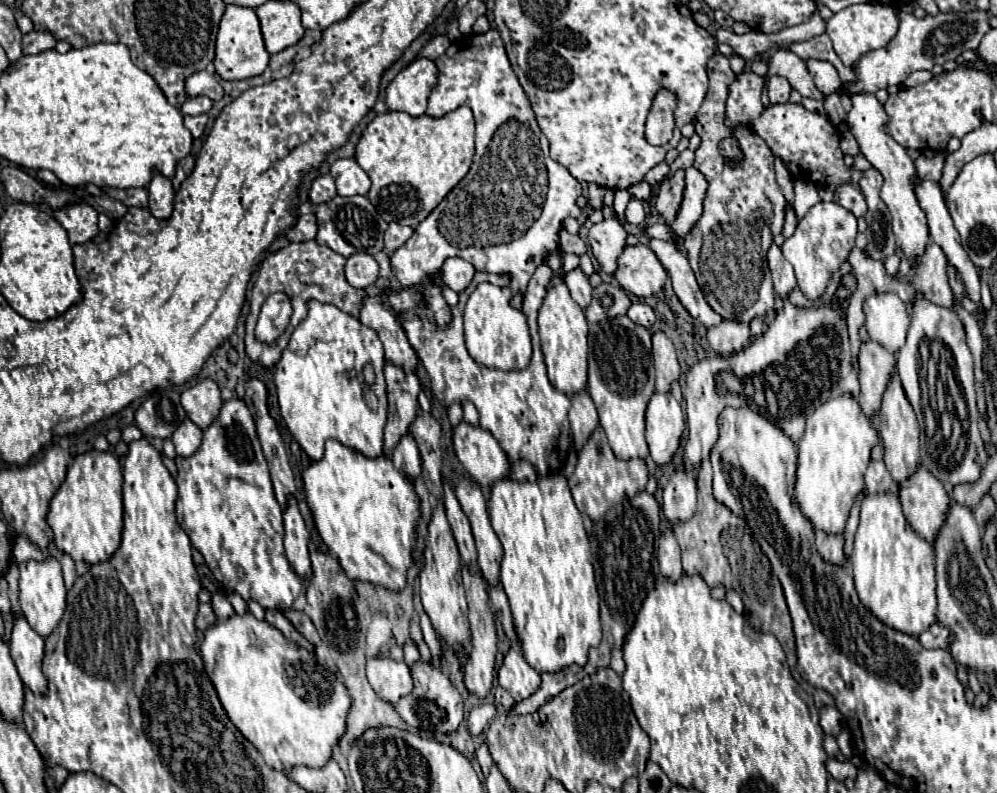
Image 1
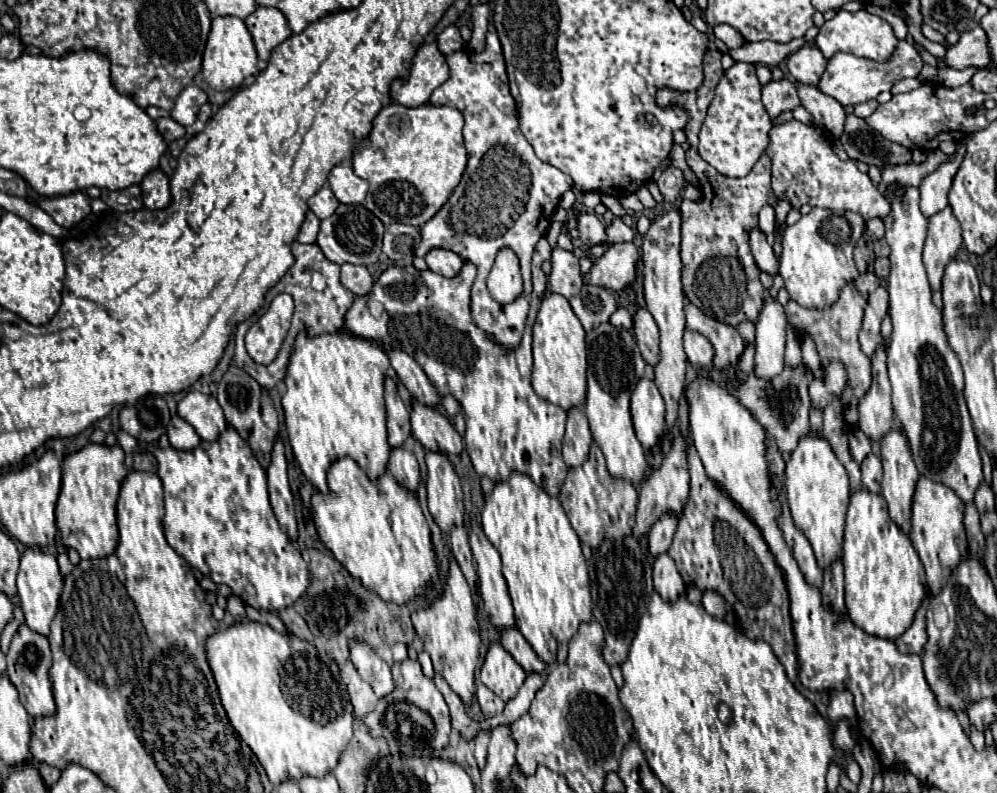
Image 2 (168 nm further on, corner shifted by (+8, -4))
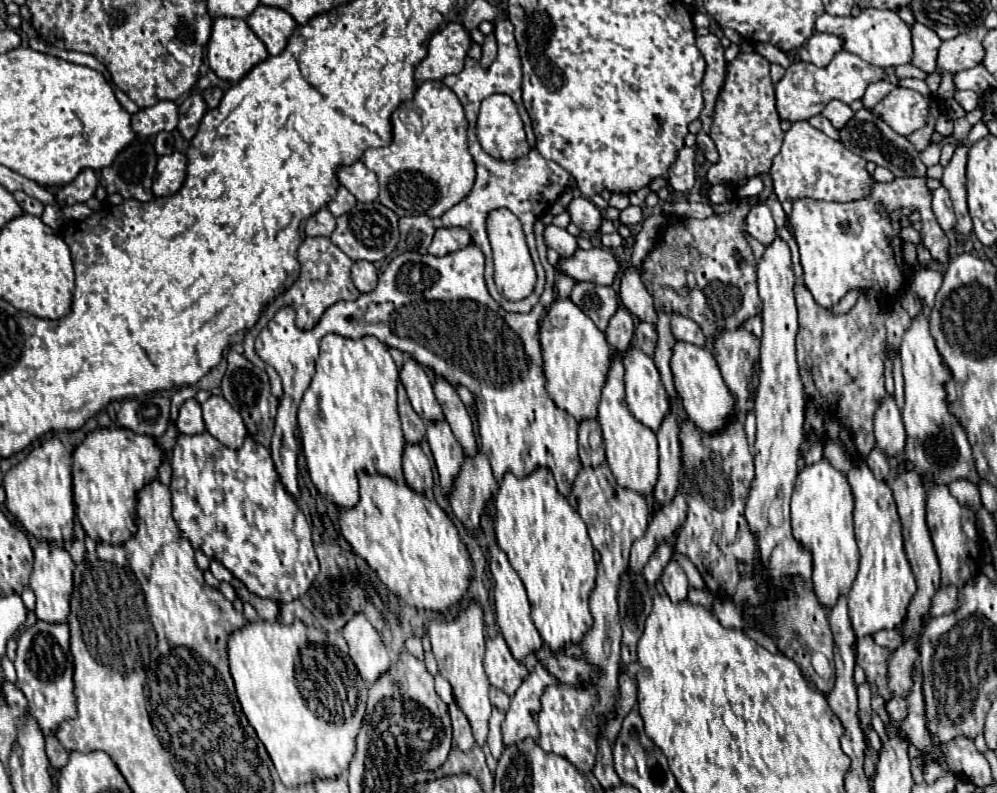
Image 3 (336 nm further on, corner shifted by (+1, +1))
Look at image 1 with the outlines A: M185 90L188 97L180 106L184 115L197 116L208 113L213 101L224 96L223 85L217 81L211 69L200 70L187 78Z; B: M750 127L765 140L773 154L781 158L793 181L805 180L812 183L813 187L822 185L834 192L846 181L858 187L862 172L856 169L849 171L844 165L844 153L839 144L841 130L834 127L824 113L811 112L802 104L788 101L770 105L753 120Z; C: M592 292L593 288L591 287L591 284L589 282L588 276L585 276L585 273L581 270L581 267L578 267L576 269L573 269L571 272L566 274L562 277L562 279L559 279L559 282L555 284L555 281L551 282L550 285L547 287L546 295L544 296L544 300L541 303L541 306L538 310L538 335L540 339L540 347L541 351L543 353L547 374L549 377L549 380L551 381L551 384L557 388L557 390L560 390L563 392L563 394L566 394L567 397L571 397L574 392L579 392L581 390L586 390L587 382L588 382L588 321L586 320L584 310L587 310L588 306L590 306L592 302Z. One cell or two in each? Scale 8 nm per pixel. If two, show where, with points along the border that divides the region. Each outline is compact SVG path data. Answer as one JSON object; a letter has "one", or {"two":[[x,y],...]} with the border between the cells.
{"A":{"two":[[188,97],[202,94],[212,101]]},"B":"one","C":{"two":[[562,278],[572,299],[583,311]]}}

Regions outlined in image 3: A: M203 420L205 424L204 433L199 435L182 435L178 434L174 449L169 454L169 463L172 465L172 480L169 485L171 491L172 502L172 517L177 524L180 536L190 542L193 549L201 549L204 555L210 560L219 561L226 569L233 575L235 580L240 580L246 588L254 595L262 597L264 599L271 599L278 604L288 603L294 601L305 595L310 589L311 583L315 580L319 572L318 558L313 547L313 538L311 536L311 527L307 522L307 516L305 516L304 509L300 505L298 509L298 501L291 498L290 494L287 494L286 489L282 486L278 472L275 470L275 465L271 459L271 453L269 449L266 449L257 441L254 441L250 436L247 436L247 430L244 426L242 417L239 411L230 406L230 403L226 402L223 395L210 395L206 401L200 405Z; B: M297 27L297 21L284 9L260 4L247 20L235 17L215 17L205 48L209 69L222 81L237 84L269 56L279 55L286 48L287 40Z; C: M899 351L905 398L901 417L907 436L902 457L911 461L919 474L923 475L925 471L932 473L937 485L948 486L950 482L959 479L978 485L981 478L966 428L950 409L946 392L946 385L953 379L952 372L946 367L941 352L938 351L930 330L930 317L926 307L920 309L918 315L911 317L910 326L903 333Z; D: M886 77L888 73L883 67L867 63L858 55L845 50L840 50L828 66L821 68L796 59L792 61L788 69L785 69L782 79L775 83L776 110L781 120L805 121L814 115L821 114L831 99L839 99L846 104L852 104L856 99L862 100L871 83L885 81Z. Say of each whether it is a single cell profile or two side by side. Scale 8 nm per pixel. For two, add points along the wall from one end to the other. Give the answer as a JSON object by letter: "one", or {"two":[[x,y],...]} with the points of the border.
{"A":{"two":[[206,431],[230,448],[237,448],[246,435]]},"B":{"two":[[247,20],[247,24],[265,46],[269,55]]},"C":"one","D":"one"}

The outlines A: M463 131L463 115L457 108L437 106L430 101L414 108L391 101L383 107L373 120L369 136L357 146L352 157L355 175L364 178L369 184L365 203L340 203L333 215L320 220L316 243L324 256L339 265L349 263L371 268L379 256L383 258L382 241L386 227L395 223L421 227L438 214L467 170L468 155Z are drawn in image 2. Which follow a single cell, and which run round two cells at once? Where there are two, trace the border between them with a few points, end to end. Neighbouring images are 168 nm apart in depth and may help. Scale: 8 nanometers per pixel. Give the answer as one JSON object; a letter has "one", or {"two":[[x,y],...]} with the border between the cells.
{"A":{"two":[[363,205],[375,216],[385,227]]}}

